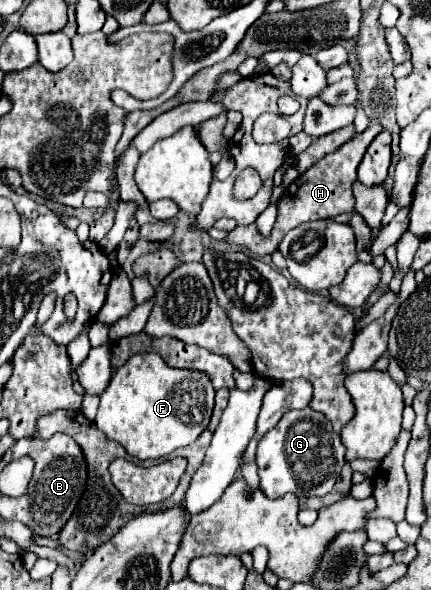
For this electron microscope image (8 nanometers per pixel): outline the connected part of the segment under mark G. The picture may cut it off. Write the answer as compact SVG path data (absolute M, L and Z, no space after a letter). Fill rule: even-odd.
M312 408L286 412L272 432L260 440L260 448L256 450L260 490L270 498L280 498L286 492L296 496L324 496L334 488L346 464L344 454L346 448L340 436L332 432L332 424L324 420L324 414Z

